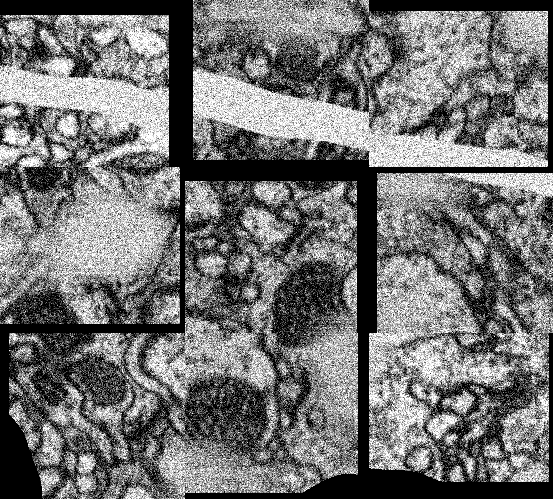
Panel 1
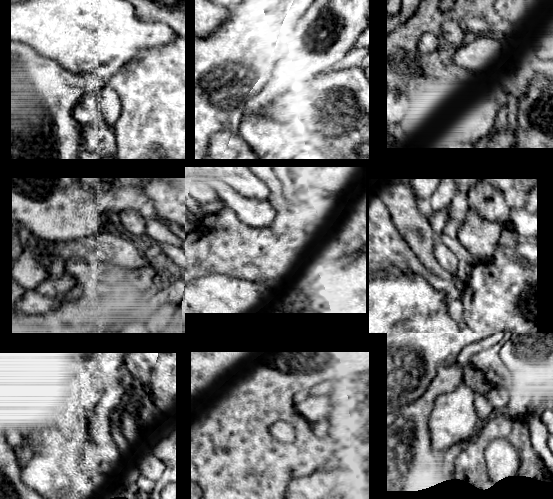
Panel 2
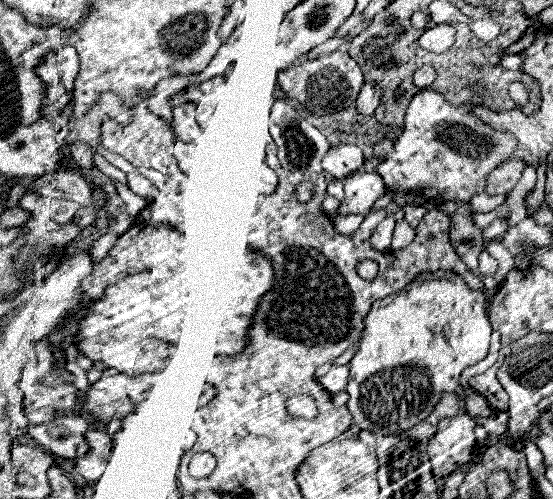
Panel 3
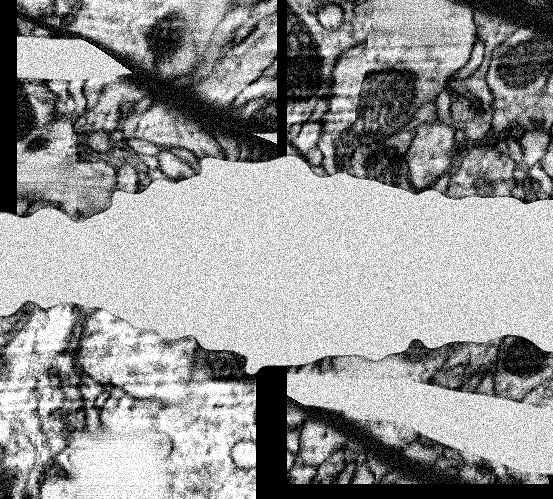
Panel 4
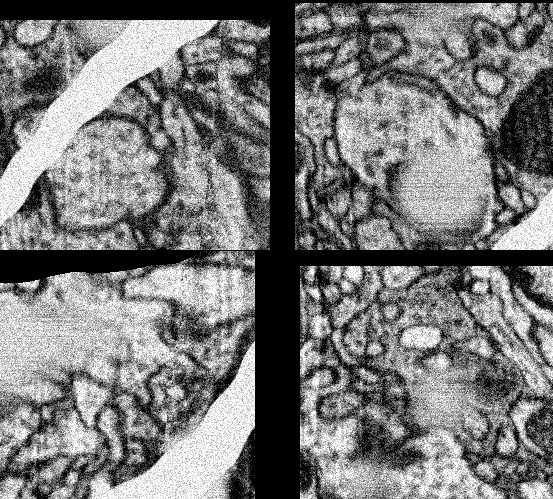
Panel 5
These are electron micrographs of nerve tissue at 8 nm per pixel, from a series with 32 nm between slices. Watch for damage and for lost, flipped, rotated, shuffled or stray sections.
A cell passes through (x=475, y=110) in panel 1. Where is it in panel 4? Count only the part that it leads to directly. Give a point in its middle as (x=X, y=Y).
(x=100, y=140)

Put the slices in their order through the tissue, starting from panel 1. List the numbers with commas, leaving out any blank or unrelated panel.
1, 2, 3, 4, 5

